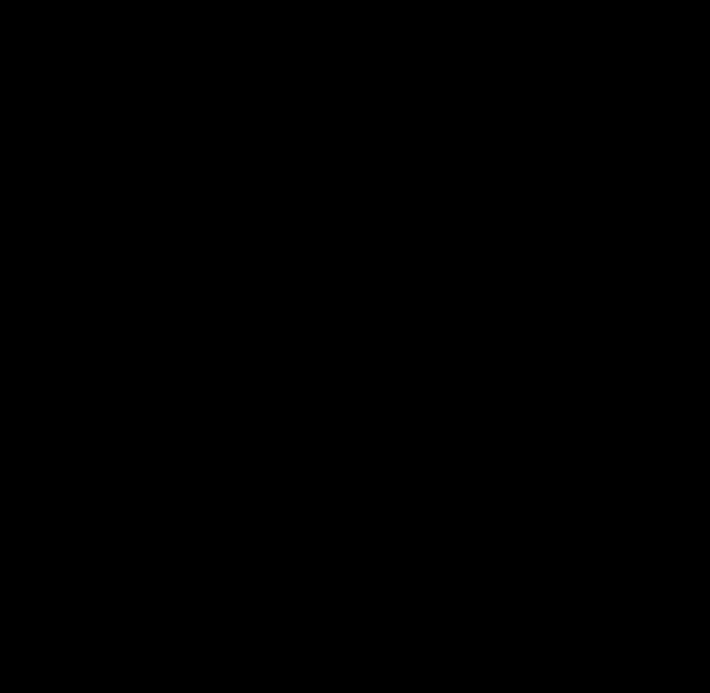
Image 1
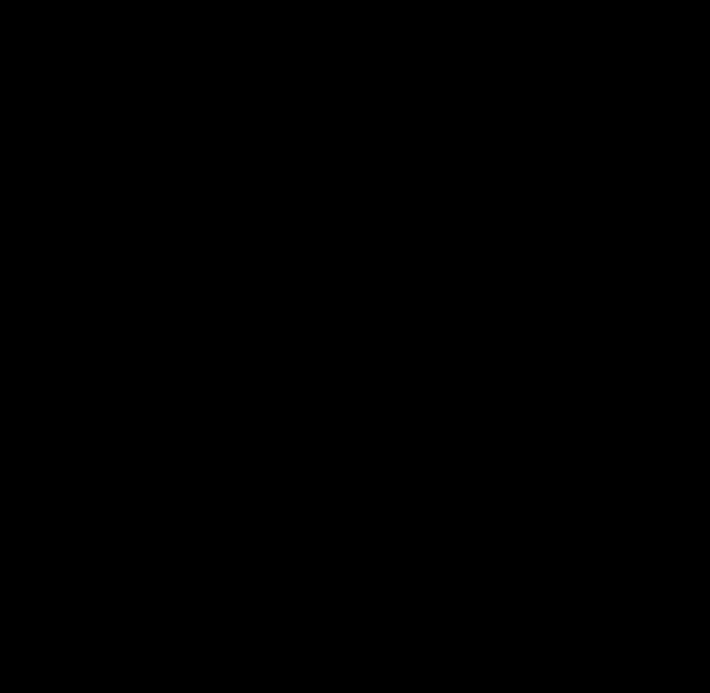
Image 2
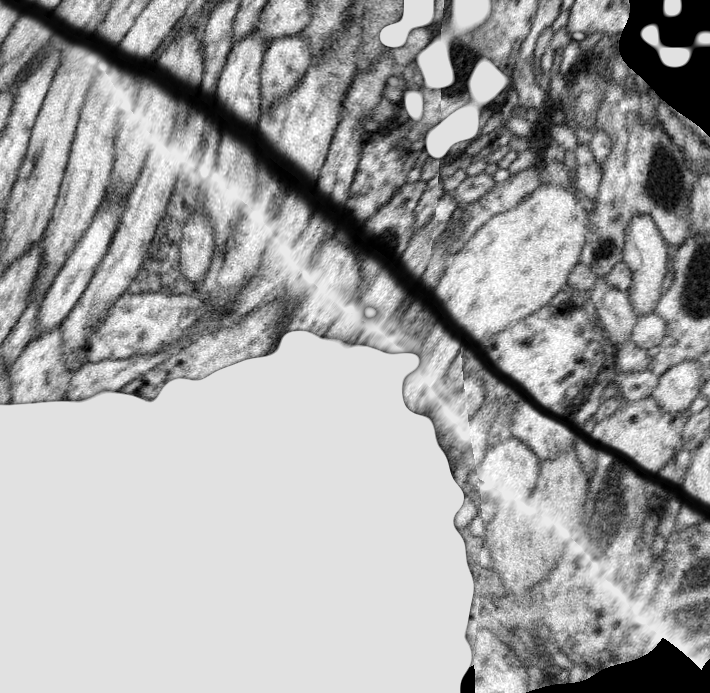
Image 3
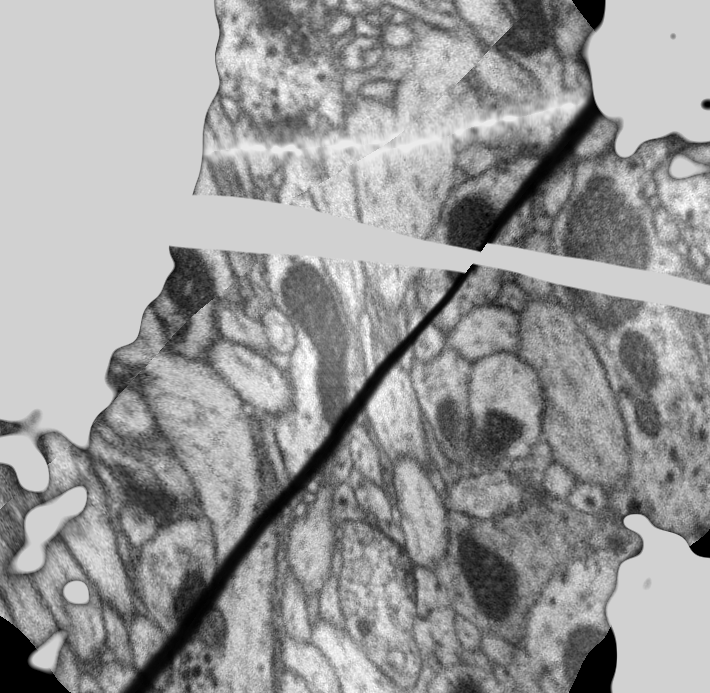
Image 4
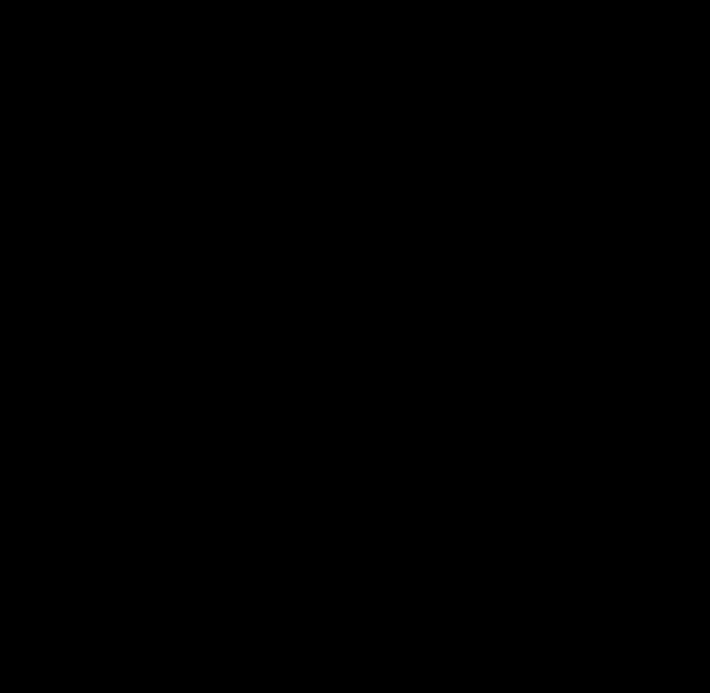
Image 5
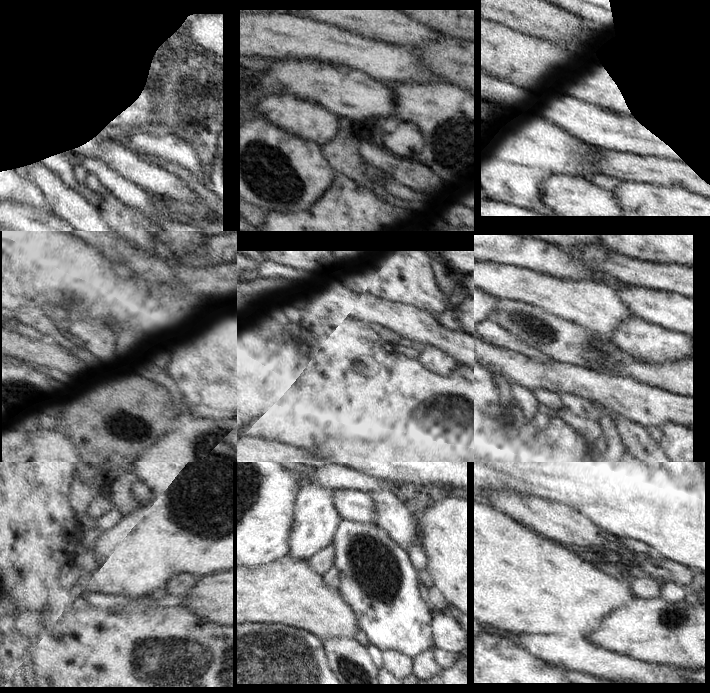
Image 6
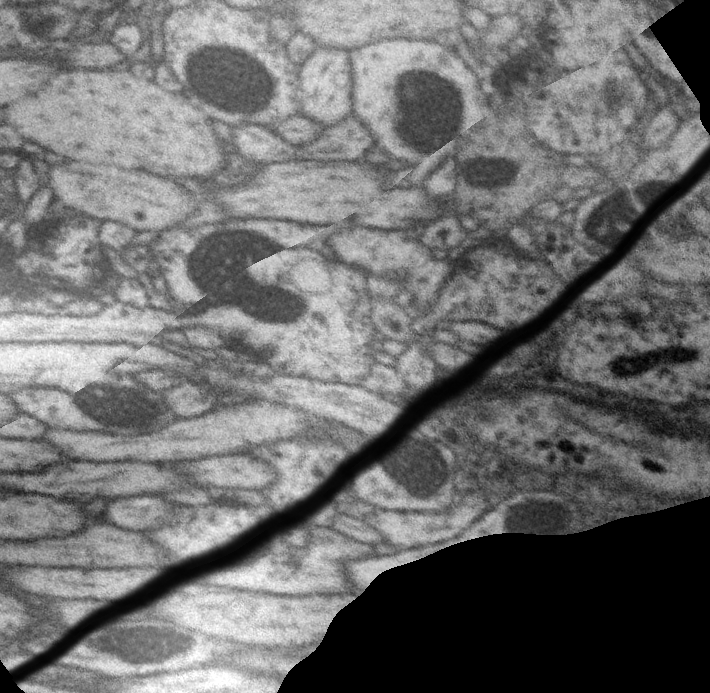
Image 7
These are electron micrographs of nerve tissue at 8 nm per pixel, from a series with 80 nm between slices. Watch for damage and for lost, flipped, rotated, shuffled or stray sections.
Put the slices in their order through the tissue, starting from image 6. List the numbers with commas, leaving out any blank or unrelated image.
6, 7, 4, 3

